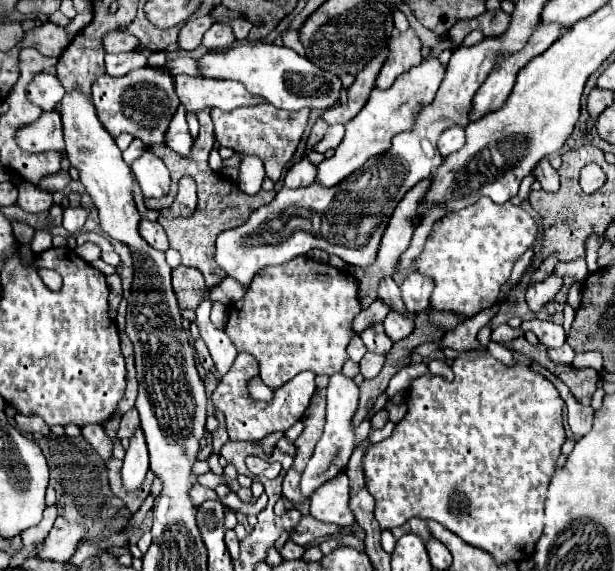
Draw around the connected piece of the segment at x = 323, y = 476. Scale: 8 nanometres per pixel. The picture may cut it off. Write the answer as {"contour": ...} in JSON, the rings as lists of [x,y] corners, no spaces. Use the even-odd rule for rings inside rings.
{"contour":[[[335,374],[329,380],[327,386],[327,422],[321,440],[315,446],[315,452],[311,460],[307,462],[307,468],[301,476],[301,492],[305,498],[309,498],[321,484],[333,480],[341,472],[347,470],[347,460],[351,458],[351,452],[355,450],[355,424],[353,416],[359,406],[359,388],[351,378],[345,378],[343,374]]]}

